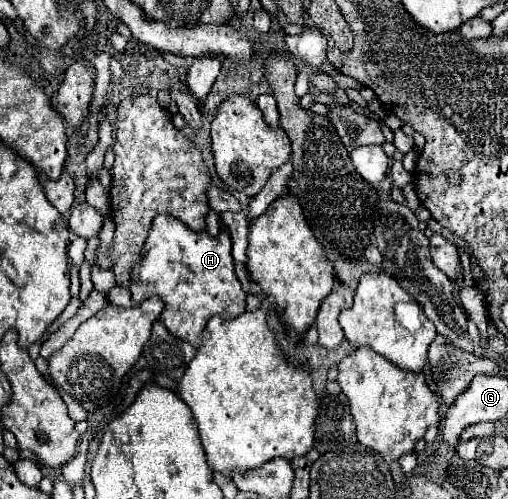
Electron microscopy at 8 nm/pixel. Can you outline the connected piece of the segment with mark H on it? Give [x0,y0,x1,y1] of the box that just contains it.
[131,215,245,347]

